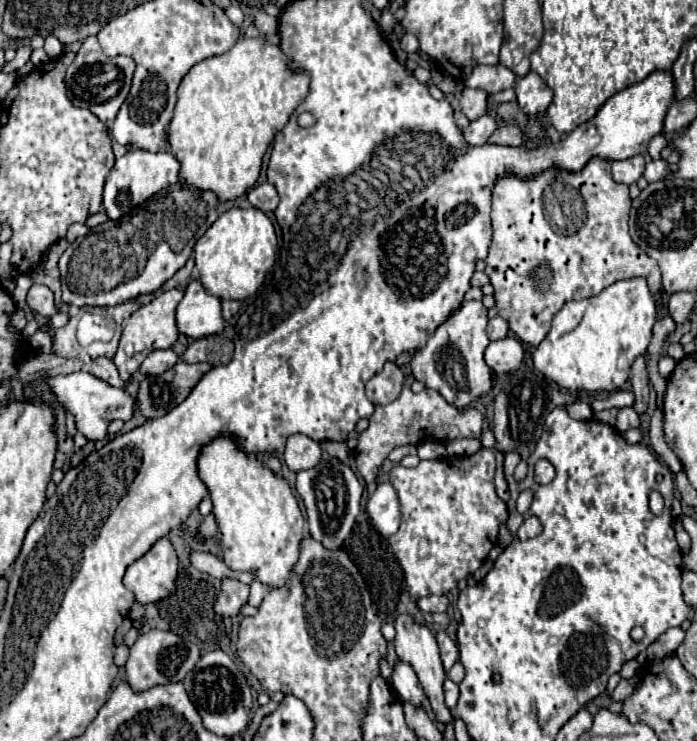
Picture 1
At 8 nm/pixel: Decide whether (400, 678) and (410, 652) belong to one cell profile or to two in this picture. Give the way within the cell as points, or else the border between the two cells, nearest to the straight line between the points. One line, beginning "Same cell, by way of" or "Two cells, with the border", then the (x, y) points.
Two cells, with the border (400, 658), (413, 667), (426, 697)

